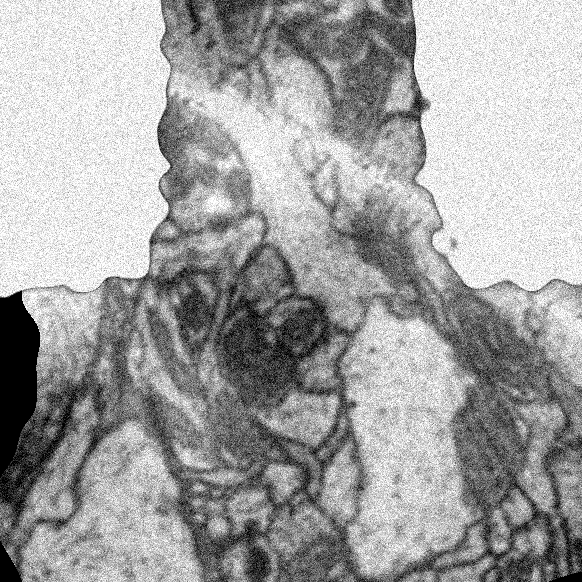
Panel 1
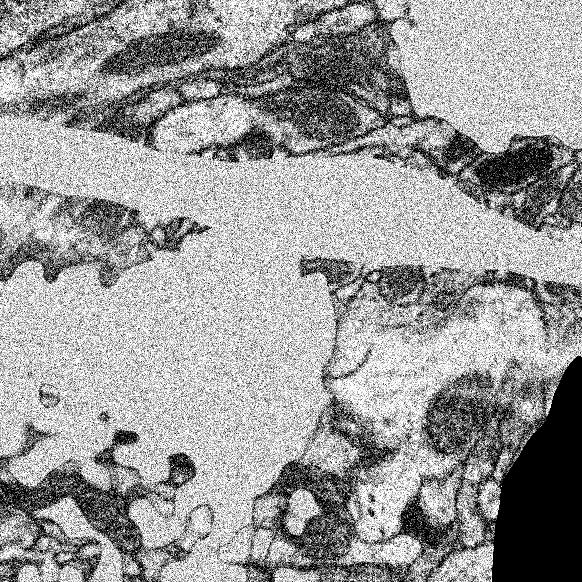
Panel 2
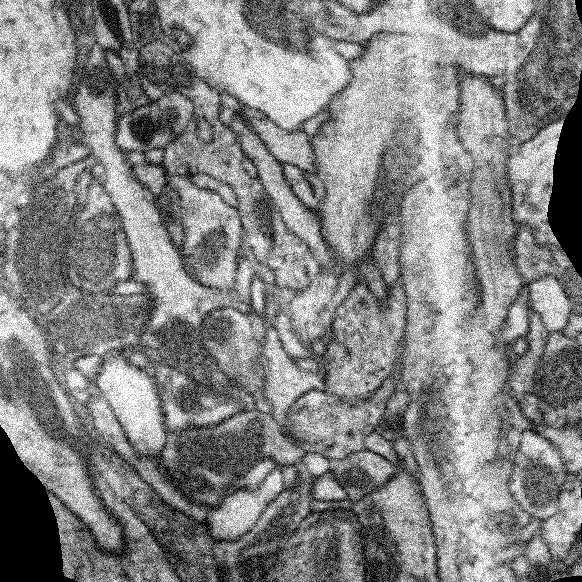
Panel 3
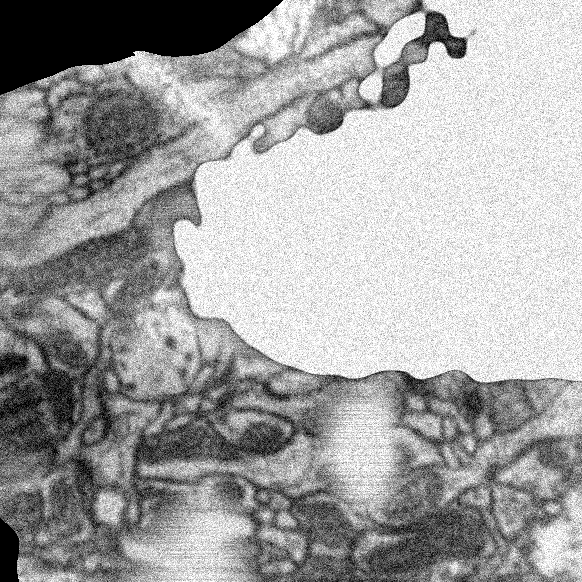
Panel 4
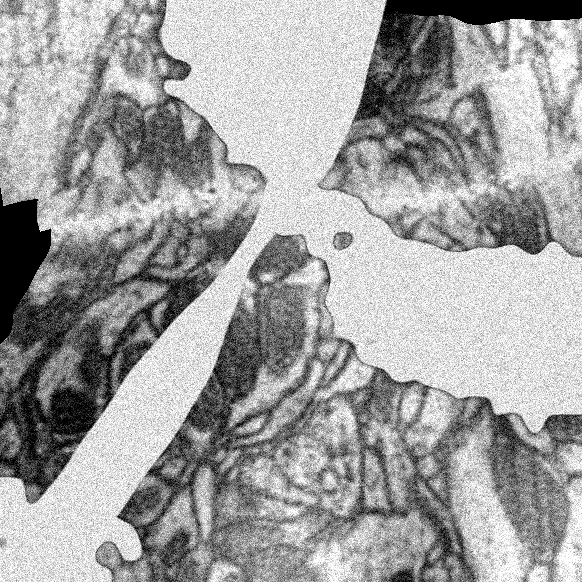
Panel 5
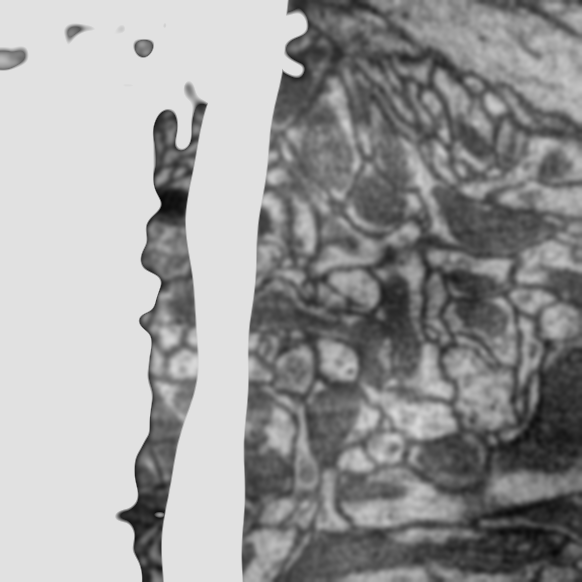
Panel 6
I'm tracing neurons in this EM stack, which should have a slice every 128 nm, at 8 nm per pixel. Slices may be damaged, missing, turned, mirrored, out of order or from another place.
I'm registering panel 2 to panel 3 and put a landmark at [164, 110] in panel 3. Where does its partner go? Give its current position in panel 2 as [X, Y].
[413, 280]

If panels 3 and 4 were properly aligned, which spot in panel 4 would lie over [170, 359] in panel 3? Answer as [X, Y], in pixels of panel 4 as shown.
[264, 481]

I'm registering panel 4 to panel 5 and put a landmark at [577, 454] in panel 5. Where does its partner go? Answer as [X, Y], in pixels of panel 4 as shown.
[348, 80]

